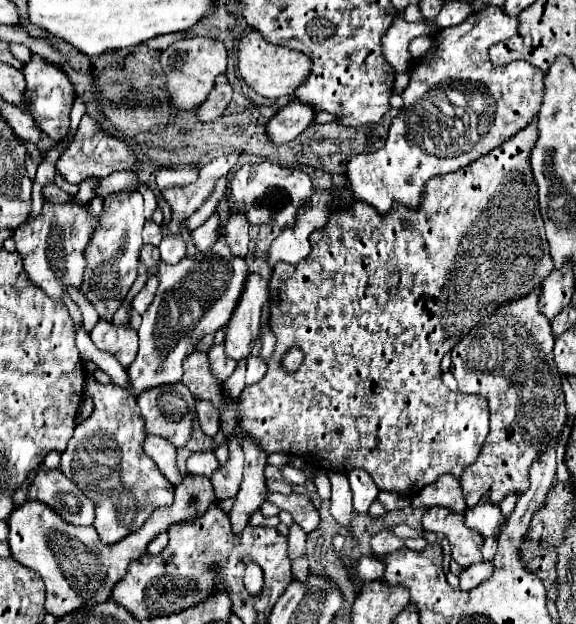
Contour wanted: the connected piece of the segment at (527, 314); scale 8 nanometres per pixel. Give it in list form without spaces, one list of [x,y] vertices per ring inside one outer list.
[[[534,289],[528,295],[504,305],[504,313],[512,313],[512,317],[516,317],[516,321],[520,321],[520,325],[524,325],[524,329],[528,329],[532,337],[536,337],[536,345],[544,349],[544,357],[548,357],[548,361],[554,361],[554,335],[550,331],[548,317],[544,317],[544,313],[540,313],[538,309],[538,297],[540,289]]]

